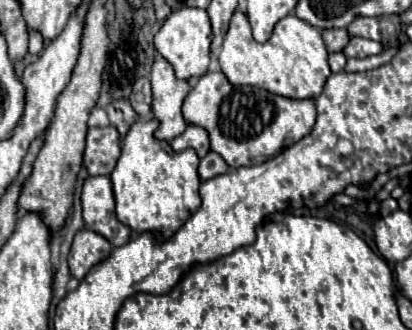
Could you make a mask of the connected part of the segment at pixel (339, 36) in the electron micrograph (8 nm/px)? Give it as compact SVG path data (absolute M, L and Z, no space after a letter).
M329 29L329 31L323 31L323 39L329 53L343 51L343 47L349 43L349 33L347 29Z

